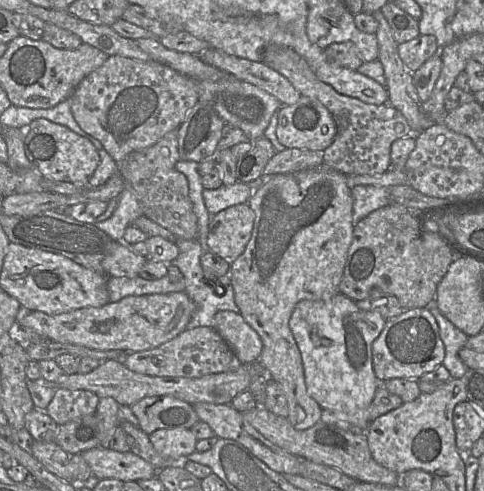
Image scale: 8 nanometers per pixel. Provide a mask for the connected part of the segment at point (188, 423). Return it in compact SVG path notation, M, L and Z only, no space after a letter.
M172 396L145 397L130 407L147 434L158 429L191 429L200 421L192 404Z

